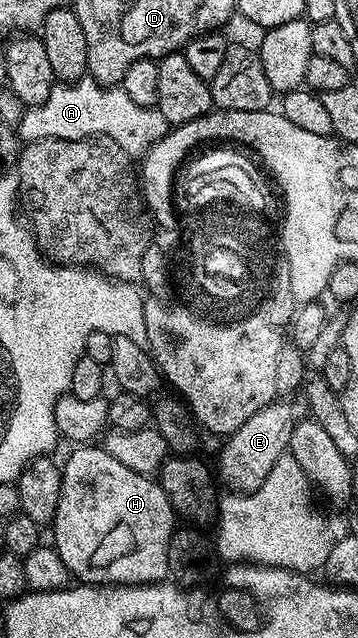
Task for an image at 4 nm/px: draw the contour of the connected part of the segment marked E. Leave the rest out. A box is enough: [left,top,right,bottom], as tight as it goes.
[215,393,309,492]

